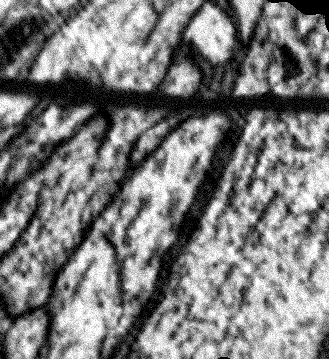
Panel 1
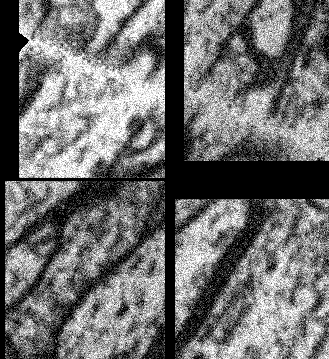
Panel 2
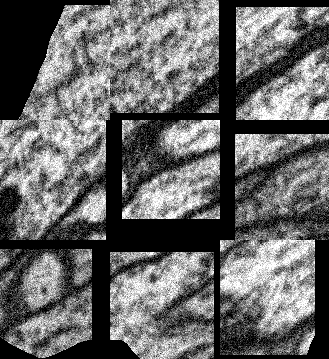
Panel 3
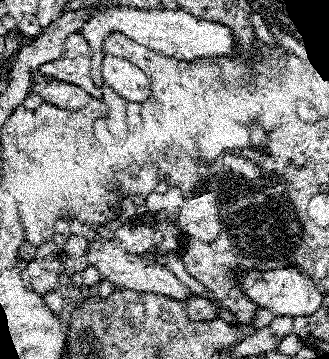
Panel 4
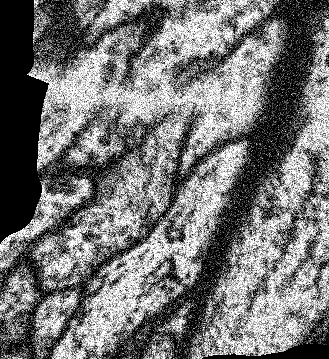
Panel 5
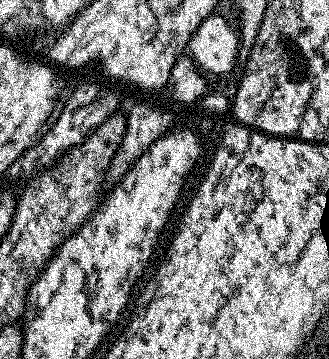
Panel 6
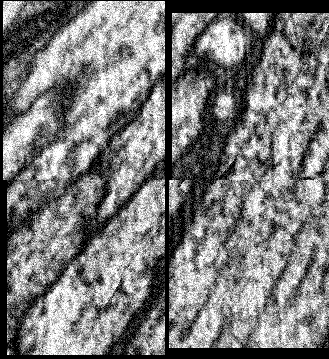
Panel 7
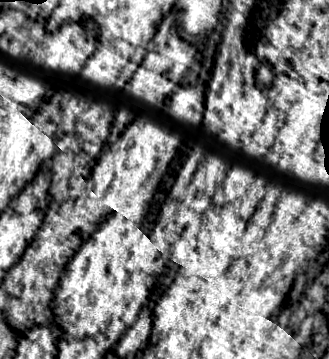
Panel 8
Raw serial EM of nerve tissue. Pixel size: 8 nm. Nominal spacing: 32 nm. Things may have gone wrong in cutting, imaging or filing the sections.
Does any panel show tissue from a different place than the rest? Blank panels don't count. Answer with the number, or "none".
4

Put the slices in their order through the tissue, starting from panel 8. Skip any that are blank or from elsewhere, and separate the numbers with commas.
8, 2, 3, 6, 1, 5, 7

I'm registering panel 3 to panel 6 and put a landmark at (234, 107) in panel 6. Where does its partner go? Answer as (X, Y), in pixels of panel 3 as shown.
(77, 201)

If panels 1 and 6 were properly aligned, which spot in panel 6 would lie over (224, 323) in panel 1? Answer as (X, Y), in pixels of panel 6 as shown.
(193, 352)

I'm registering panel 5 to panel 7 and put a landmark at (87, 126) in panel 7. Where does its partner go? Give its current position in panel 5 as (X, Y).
(154, 72)

